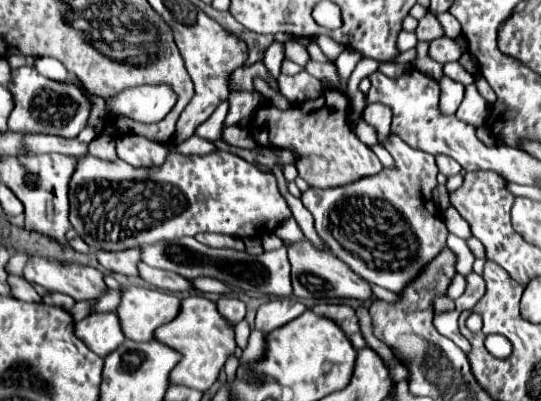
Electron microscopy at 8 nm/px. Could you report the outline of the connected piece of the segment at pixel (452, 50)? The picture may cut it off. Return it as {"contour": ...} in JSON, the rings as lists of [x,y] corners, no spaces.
{"contour":[[[439,37],[435,41],[431,41],[429,45],[429,57],[437,63],[449,63],[449,61],[457,61],[461,55],[461,47],[457,41],[449,39],[449,37]]]}

